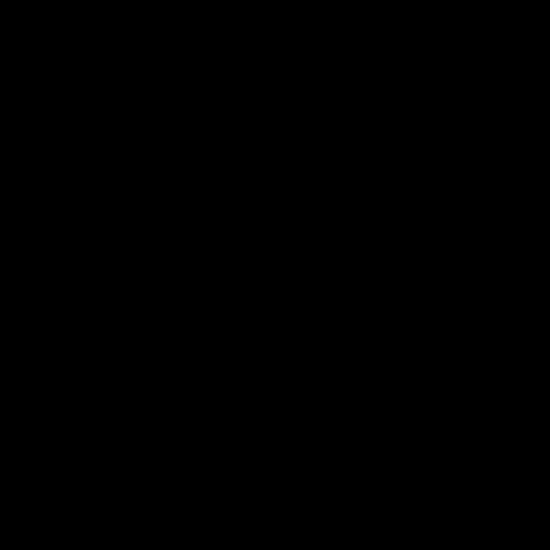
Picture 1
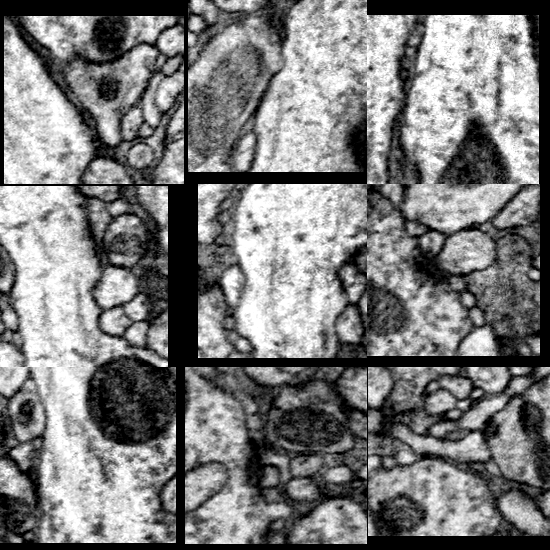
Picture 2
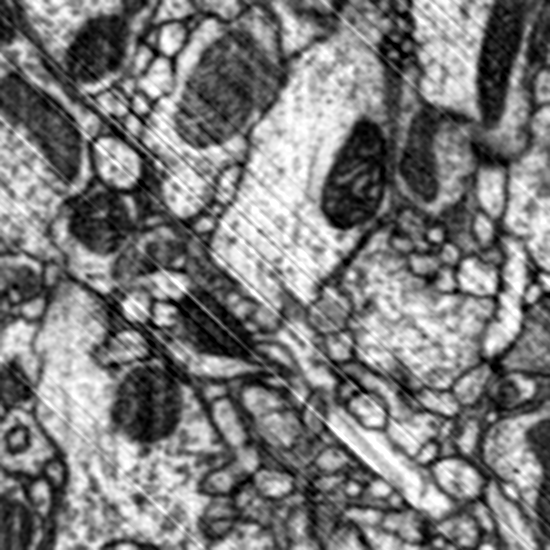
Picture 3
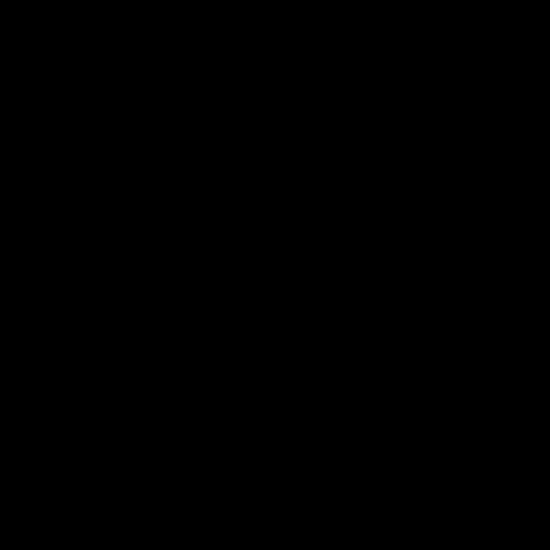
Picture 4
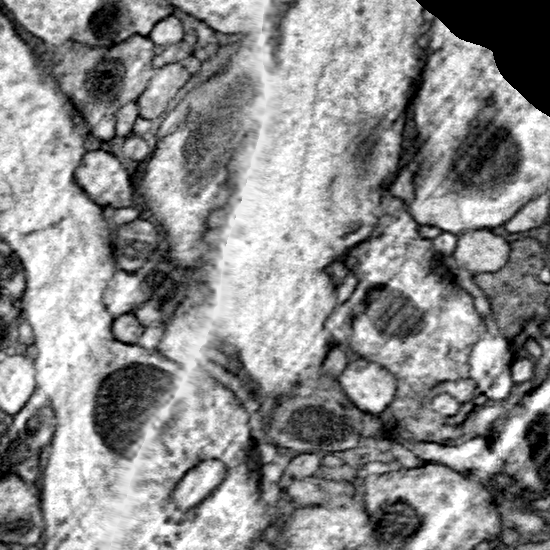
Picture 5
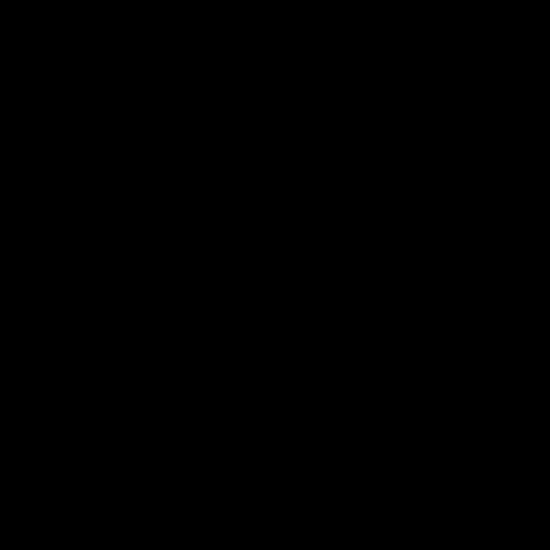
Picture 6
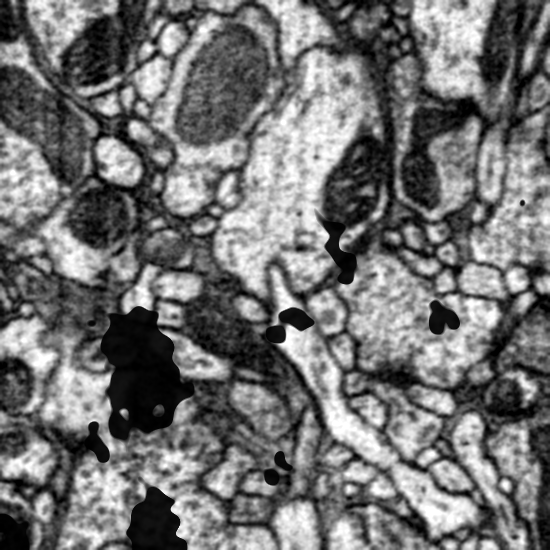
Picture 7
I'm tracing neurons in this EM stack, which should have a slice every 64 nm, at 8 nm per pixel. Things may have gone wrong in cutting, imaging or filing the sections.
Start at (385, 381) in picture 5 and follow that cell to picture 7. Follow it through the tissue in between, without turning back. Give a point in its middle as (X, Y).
(375, 412)

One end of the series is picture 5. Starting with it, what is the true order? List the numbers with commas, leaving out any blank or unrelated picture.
5, 2, 3, 7

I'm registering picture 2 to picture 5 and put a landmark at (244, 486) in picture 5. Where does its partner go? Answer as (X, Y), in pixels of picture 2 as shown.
(243, 487)

